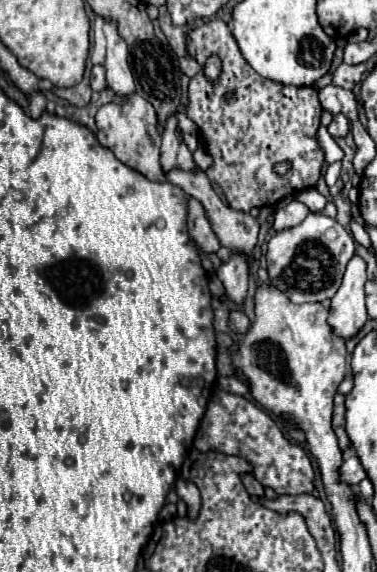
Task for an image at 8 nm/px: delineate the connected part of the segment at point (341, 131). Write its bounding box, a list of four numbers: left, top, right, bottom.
[327,114,349,138]

